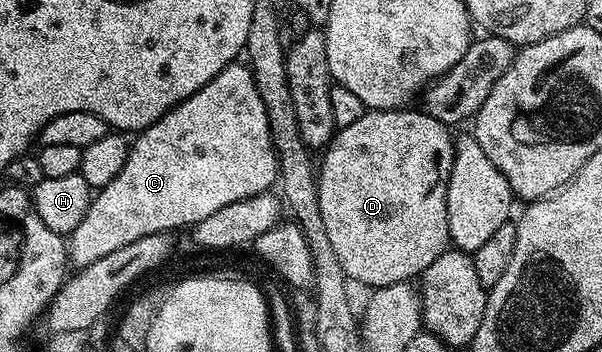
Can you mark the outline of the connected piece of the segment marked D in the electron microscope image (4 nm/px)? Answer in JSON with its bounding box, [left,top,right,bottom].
[318,109,456,289]

